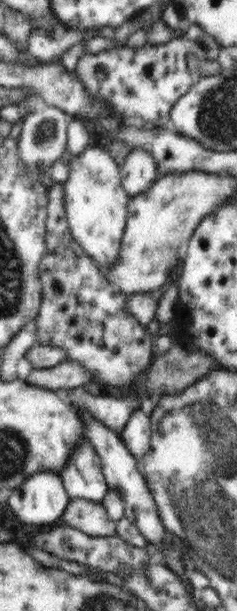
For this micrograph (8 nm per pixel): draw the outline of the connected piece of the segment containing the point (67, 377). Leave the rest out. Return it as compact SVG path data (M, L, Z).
M66 360L50 368L33 368L25 382L62 393L67 389L82 387L90 380L91 374L79 362Z

